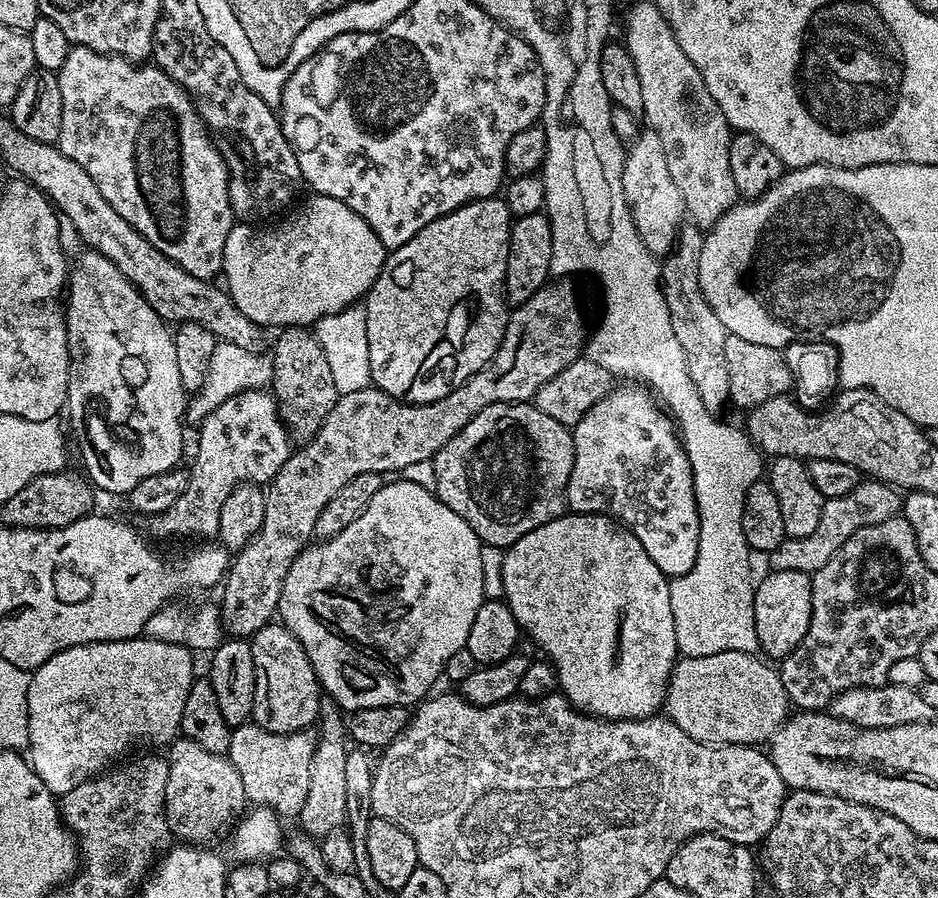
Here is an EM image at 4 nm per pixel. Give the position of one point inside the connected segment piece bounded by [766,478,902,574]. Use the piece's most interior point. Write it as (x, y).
(872, 501)

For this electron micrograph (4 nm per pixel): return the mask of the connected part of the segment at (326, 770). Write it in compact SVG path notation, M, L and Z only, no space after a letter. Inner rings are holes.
M329 696L321 697L318 727L316 730L316 746L314 757L311 758L310 788L307 791L306 802L298 817L299 826L313 838L323 838L339 831L345 825L346 819L346 781L344 767L346 765L348 745L348 728L342 718L343 711Z

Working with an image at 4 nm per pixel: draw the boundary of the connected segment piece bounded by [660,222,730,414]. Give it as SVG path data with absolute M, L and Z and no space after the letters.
M691 222L680 225L676 236L676 244L672 251L663 257L660 265L660 289L666 302L666 310L670 314L670 326L674 330L674 338L678 338L678 346L686 358L686 370L690 370L690 382L694 382L694 390L698 390L698 398L702 398L702 406L713 414L720 414L724 403L729 403L730 378L726 378L726 338L730 333L718 322L718 314L706 302L704 291L700 285L700 259L705 233Z

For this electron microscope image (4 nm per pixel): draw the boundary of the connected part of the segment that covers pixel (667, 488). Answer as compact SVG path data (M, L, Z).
M617 387L609 392L571 429L574 468L570 470L566 504L572 512L594 512L615 518L642 542L646 554L650 554L665 576L685 576L698 558L700 529L692 489L692 467L667 411L662 410L651 391L635 387Z

